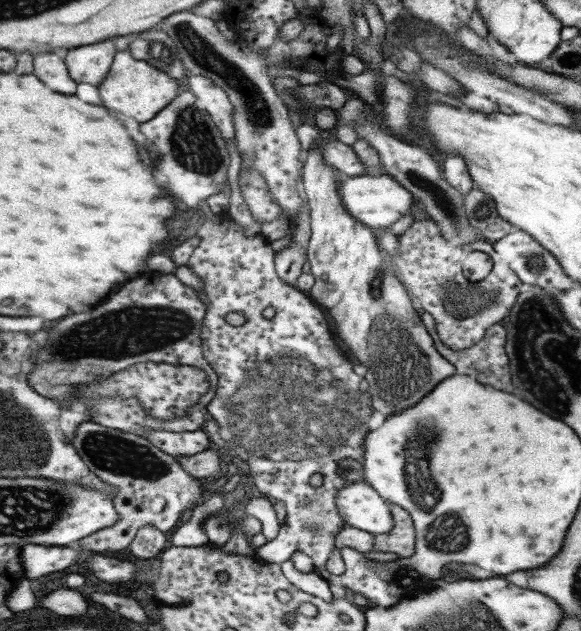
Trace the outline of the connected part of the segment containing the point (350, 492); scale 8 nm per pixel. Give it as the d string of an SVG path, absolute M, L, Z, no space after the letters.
M366 481L342 486L336 493L335 508L346 524L372 536L387 532L391 527L387 502Z

